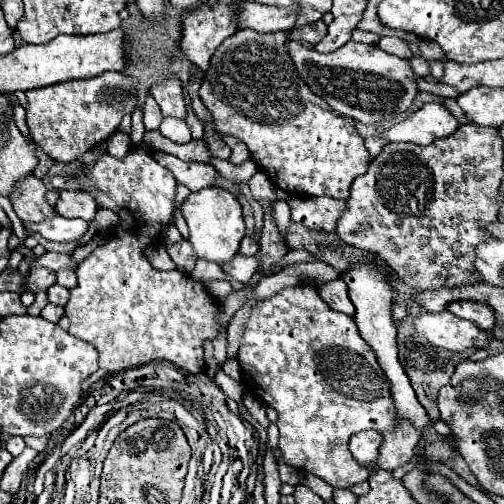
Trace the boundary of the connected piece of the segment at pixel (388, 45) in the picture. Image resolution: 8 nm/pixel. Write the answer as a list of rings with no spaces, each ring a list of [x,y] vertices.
[[[382,36],[380,42],[378,42],[378,46],[380,46],[384,52],[394,54],[394,56],[398,56],[398,58],[412,58],[412,56],[414,56],[412,50],[410,50],[410,46],[408,46],[408,42],[404,42],[404,40],[400,40],[400,38],[394,38],[394,36]]]

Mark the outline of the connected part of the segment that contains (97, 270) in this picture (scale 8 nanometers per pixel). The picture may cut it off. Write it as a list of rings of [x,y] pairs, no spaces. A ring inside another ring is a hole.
[[[136,148],[130,150],[124,160],[116,160],[104,154],[88,176],[80,168],[82,188],[88,190],[100,208],[110,208],[120,216],[116,238],[98,246],[82,264],[78,264],[78,286],[70,290],[70,300],[66,304],[66,316],[70,318],[68,332],[84,342],[90,342],[100,352],[100,368],[108,372],[120,372],[126,368],[148,364],[150,360],[168,360],[178,368],[200,374],[204,370],[204,342],[214,340],[218,334],[218,302],[206,294],[202,282],[190,278],[188,274],[170,272],[162,274],[150,266],[144,256],[144,248],[152,244],[158,234],[170,224],[172,200],[176,194],[176,180],[170,170],[162,168],[152,160],[150,154]]]

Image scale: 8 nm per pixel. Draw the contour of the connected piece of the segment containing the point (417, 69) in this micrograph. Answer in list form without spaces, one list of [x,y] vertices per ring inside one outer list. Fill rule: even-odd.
[[[414,56],[410,62],[412,62],[412,68],[414,68],[414,74],[416,74],[416,76],[420,76],[420,78],[430,76],[430,68],[428,68],[428,62],[426,62],[424,58]]]

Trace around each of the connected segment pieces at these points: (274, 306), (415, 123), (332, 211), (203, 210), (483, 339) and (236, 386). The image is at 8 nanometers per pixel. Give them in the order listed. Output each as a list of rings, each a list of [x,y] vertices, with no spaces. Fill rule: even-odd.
[[[304,284],[284,288],[272,298],[260,300],[244,326],[244,342],[238,352],[238,362],[246,388],[254,392],[258,400],[278,410],[276,424],[280,428],[280,450],[282,460],[288,466],[302,468],[334,488],[350,488],[364,482],[370,478],[370,468],[358,464],[348,450],[350,436],[360,430],[378,430],[384,438],[372,468],[396,470],[412,460],[414,448],[420,442],[420,432],[408,420],[398,418],[388,378],[376,362],[374,350],[358,334],[354,318],[328,308],[314,286]]]
[[[430,102],[418,112],[408,116],[404,122],[392,126],[386,134],[388,142],[412,142],[432,144],[438,138],[446,138],[458,130],[460,122],[448,112],[446,106]]]
[[[298,198],[288,200],[292,208],[292,220],[310,228],[320,228],[324,232],[334,232],[340,214],[344,214],[346,202],[332,198]]]
[[[218,186],[202,188],[198,192],[192,192],[184,200],[180,212],[190,228],[190,244],[194,246],[196,256],[222,264],[222,262],[228,262],[238,252],[240,240],[244,238],[246,228],[242,218],[242,206],[238,204],[232,192]]]
[[[444,310],[440,314],[422,314],[416,318],[414,328],[428,338],[430,344],[462,352],[466,348],[488,348],[492,336],[486,330],[476,328],[474,322],[456,318],[452,312]]]
[[[218,370],[218,374],[216,374],[216,378],[214,378],[214,382],[232,398],[232,400],[236,400],[238,404],[242,404],[242,396],[244,396],[244,388],[240,386],[240,382],[236,382],[236,380],[232,380],[230,376],[226,376],[222,370]]]

